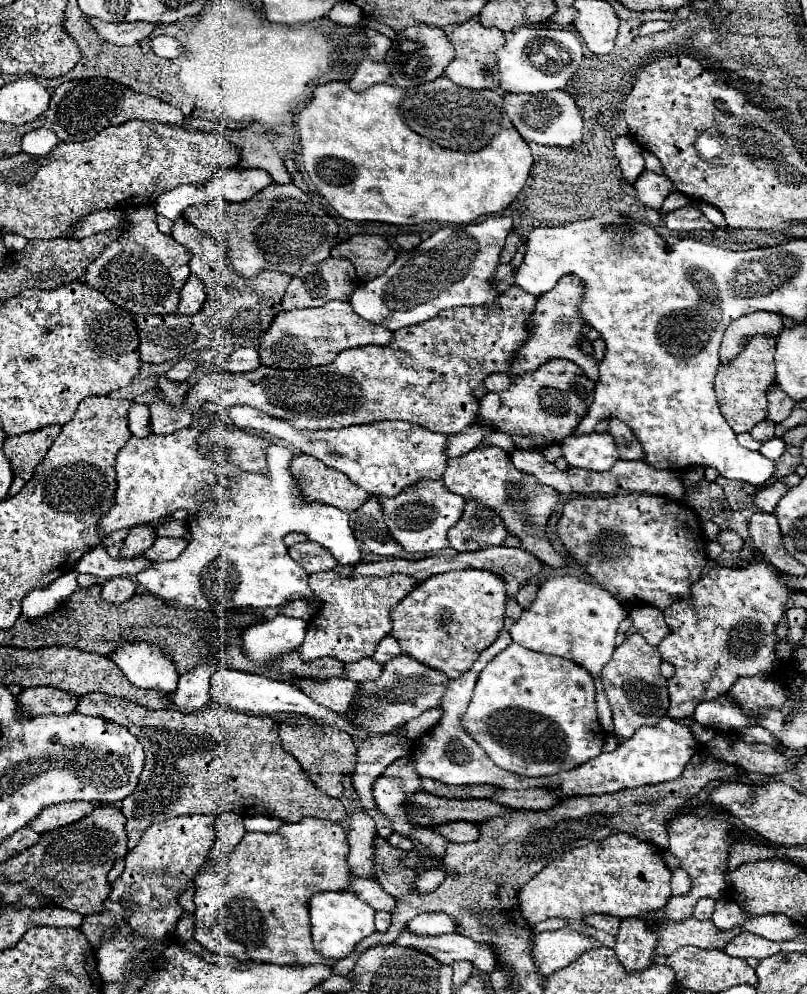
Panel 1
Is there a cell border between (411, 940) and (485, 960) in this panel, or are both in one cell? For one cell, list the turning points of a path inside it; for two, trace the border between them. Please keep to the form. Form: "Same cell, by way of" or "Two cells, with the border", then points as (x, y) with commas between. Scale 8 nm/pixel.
Same cell, by way of (481, 954)

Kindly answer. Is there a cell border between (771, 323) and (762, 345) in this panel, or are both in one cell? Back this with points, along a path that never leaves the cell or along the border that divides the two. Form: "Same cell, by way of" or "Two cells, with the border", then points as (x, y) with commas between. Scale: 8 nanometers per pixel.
Two cells, with the border (720, 361), (729, 362), (737, 354), (740, 354), (743, 348), (745, 348), (745, 344), (753, 336), (774, 335), (774, 337), (777, 337)

